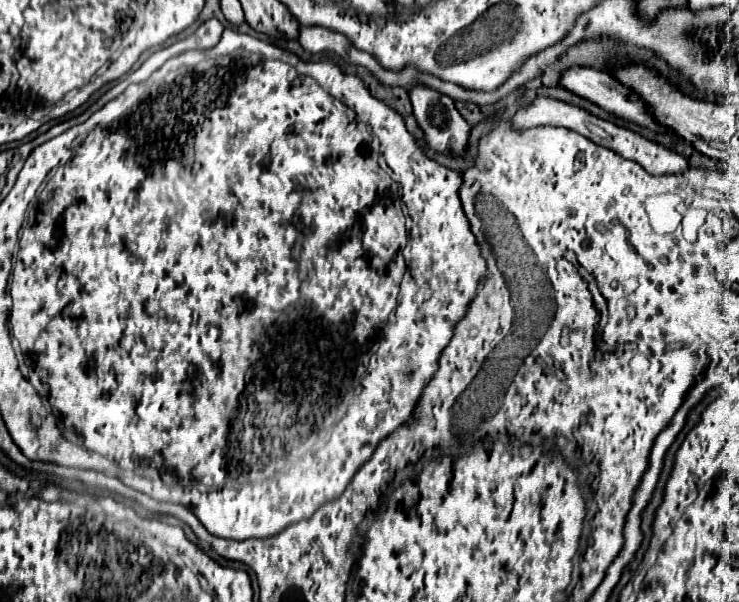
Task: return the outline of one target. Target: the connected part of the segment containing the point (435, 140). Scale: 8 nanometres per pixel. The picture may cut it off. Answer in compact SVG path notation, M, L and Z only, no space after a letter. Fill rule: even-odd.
M415 83L411 89L409 89L409 99L411 99L411 105L413 105L413 115L419 123L419 127L423 129L425 133L425 139L427 143L439 151L439 153L453 153L453 155L461 155L467 147L467 139L469 139L469 125L467 121L459 115L459 111L455 109L453 105L453 99L443 95L443 93L437 93L435 89L423 85L423 83Z

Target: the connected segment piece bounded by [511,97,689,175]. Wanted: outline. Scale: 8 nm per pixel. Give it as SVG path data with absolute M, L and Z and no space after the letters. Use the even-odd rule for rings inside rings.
M537 97L533 103L521 107L515 115L513 115L513 125L515 129L531 129L531 127L539 127L539 125L553 125L553 127L565 127L565 129L571 129L571 131L577 131L581 133L583 137L591 139L593 143L601 145L601 147L607 147L615 153L619 153L621 157L629 159L629 161L635 161L639 163L647 173L651 175L669 175L669 173L683 173L689 165L687 165L687 159L663 145L657 145L629 129L623 129L623 127L617 127L609 121L603 121L591 113L587 113L585 109L579 109L575 105L569 105L569 103L563 103L563 101L557 101L557 99L551 99L551 97Z

